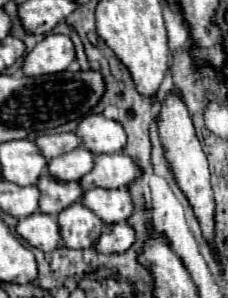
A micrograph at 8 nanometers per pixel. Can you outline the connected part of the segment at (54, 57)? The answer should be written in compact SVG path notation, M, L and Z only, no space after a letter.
M46 35L26 57L24 75L38 77L48 73L60 73L74 61L74 45L66 35Z

